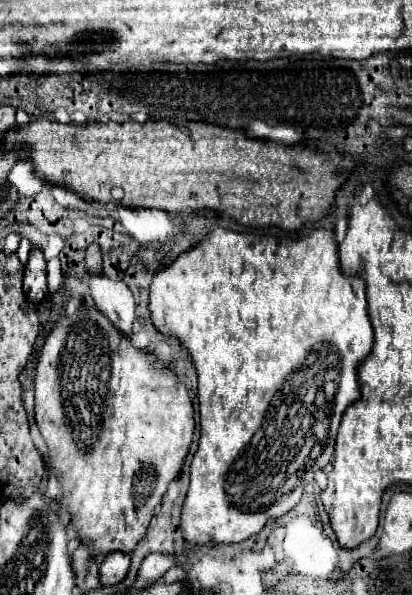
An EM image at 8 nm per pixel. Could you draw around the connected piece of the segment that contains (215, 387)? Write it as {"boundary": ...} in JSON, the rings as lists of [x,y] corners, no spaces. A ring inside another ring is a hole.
{"boundary":[[[214,226],[212,232],[208,234],[208,238],[204,238],[200,242],[200,246],[180,254],[176,258],[176,262],[172,266],[168,266],[166,270],[158,272],[150,284],[150,314],[152,314],[152,324],[154,328],[164,334],[164,336],[172,336],[176,338],[190,354],[194,366],[196,366],[196,376],[198,376],[198,400],[200,400],[200,446],[192,458],[192,472],[190,472],[190,488],[188,488],[188,494],[186,494],[186,500],[184,500],[184,506],[182,506],[182,518],[180,518],[180,530],[182,530],[182,536],[184,536],[184,542],[188,548],[194,548],[194,546],[218,546],[218,544],[236,544],[236,542],[244,542],[248,540],[250,536],[258,534],[268,522],[280,518],[282,514],[290,512],[298,502],[300,502],[300,492],[312,482],[314,478],[314,472],[324,468],[332,458],[330,454],[334,454],[334,444],[336,444],[336,434],[338,434],[338,426],[340,426],[340,420],[342,420],[342,414],[344,410],[356,402],[362,392],[360,392],[360,384],[358,384],[358,366],[368,358],[370,350],[372,350],[372,340],[374,340],[374,334],[372,334],[372,324],[370,324],[370,318],[368,318],[368,312],[366,312],[366,296],[364,296],[364,282],[360,282],[360,278],[348,278],[344,274],[340,274],[338,270],[338,258],[336,258],[336,240],[334,240],[334,232],[328,232],[328,230],[314,230],[308,238],[298,238],[297,234],[287,233],[284,230],[284,238],[274,238],[274,236],[254,236],[254,234],[243,234],[237,232],[230,232],[230,230],[224,230],[220,226]],[[318,404],[322,404],[322,422],[316,420],[316,410],[318,410]]]}

